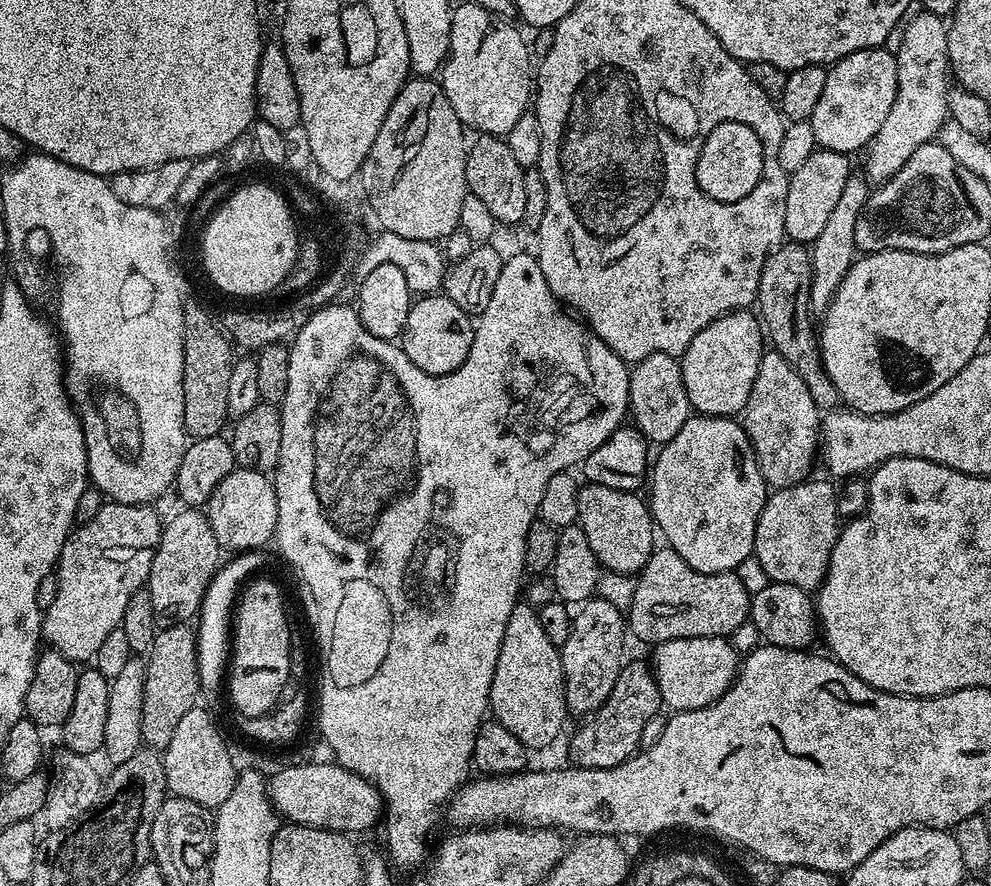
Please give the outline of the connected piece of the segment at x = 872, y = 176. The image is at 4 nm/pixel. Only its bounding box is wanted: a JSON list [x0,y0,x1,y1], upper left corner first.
[862,10,949,186]

